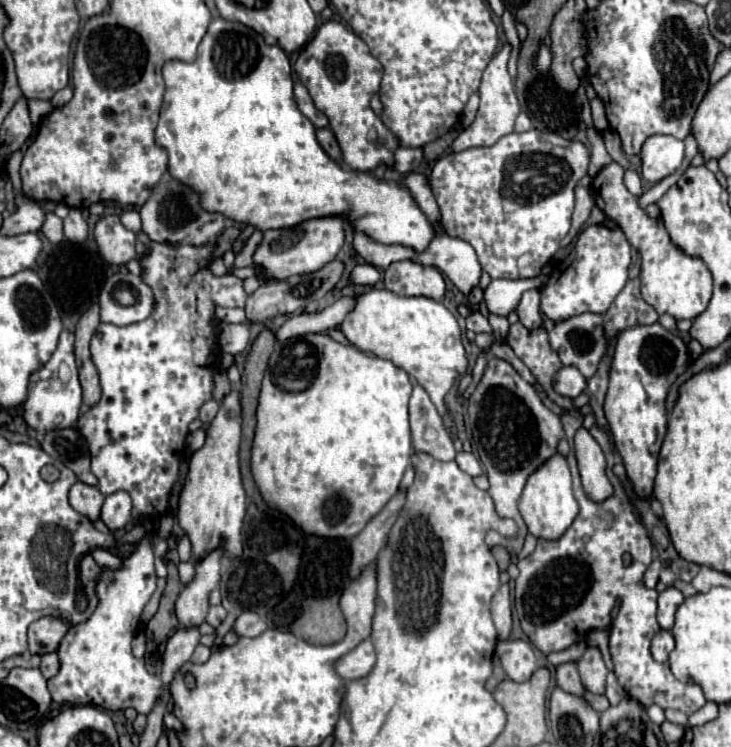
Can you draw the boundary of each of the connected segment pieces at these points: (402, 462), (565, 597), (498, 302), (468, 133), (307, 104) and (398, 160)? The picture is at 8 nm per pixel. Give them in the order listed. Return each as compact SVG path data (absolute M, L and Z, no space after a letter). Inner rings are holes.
M304 334L292 340L286 340L282 344L276 344L268 370L262 380L262 392L260 392L260 402L258 402L258 424L256 424L256 436L254 436L254 446L252 446L252 474L254 480L262 492L262 498L272 506L278 508L280 512L288 514L296 526L300 526L308 534L324 536L324 538L342 538L349 540L362 531L366 522L376 516L388 498L396 494L400 480L410 464L412 456L412 436L410 436L410 424L408 424L408 400L412 394L412 382L408 372L402 368L394 366L390 360L380 358L380 356L366 356L354 346L346 346L340 342L334 342L328 334Z
M574 450L568 454L568 464L572 470L574 496L580 504L580 514L558 540L538 538L534 554L518 562L520 576L516 578L514 604L522 630L544 654L564 650L580 640L590 628L608 626L616 600L620 600L622 604L610 630L610 654L619 684L630 698L638 700L644 708L658 704L664 710L676 708L686 714L694 714L706 704L702 688L698 684L682 684L674 678L668 664L656 662L650 654L652 636L660 630L660 624L656 622L658 592L642 586L642 576L652 562L654 546L642 518L634 512L634 504L630 502L622 482L612 472L612 456L608 456L606 474L614 484L616 494L602 504L588 500L582 492ZM624 554L632 556L632 564L624 566Z
M546 266L542 270L540 276L536 278L528 278L528 280L492 280L488 284L488 288L484 290L484 304L488 308L490 314L498 314L498 316L508 316L510 312L516 310L522 292L530 290L532 286L540 288L546 278L548 278L550 268Z
M506 42L494 54L488 68L484 70L484 76L482 76L482 82L480 82L480 108L478 108L476 120L454 140L454 144L452 144L454 152L462 152L462 150L468 150L468 148L478 148L478 146L494 146L502 136L514 132L514 122L520 114L520 106L518 106L518 98L514 94L512 80L510 80L508 68L506 68L510 52L512 52L512 46Z
M296 84L296 86L294 86L294 98L296 98L296 104L298 104L300 112L302 112L316 128L326 128L326 126L328 126L328 118L314 106L314 102L312 102L306 86Z
M398 148L394 152L394 170L400 174L410 174L422 162L422 148Z

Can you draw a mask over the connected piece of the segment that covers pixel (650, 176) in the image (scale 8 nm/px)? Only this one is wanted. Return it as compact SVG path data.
M656 134L650 136L640 152L642 178L656 184L662 178L674 174L684 160L684 142L674 136Z

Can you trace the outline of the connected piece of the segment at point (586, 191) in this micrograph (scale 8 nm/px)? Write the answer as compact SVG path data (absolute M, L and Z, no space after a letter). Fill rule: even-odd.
M578 185L575 188L575 208L572 215L572 228L570 228L570 234L562 240L562 246L568 246L570 240L576 236L578 228L586 222L592 206L595 206L595 201L590 188Z

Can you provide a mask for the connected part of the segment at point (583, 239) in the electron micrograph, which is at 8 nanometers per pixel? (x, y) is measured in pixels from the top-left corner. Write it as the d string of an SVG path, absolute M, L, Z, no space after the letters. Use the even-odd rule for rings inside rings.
M606 224L584 228L570 256L554 268L548 282L540 288L540 312L552 322L564 322L584 312L604 314L620 290L626 286L628 266L630 244L620 228L608 228Z

